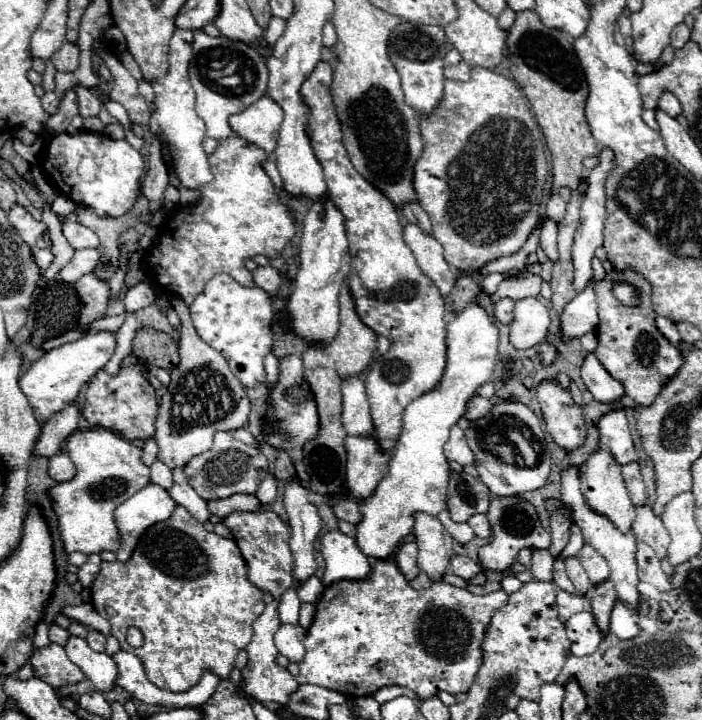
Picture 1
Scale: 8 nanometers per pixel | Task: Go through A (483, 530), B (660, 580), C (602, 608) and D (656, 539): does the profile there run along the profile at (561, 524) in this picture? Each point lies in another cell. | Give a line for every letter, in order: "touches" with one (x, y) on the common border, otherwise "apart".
A: apart
B: apart
C: apart
D: apart

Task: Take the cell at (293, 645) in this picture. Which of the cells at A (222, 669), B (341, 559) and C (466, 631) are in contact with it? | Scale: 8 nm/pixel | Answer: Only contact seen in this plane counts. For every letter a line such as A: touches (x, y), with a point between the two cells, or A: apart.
A: apart
B: apart
C: touches (304, 646)

